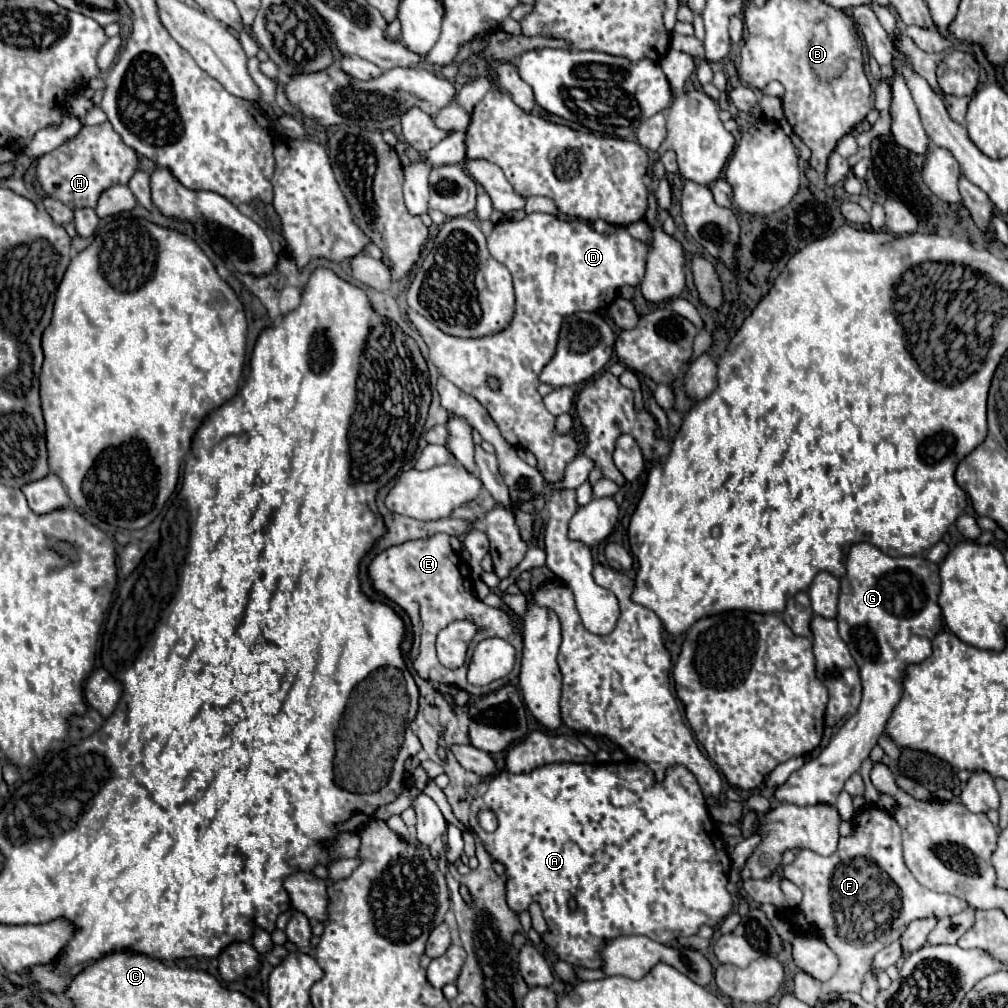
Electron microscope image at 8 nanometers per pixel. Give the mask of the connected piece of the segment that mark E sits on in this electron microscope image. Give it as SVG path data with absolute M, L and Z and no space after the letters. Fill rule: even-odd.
M434 534L434 536L422 538L422 540L408 540L406 544L398 544L394 548L388 548L388 550L380 552L370 562L368 576L370 576L372 588L376 592L380 592L382 596L386 596L388 600L396 602L410 616L412 626L416 626L414 630L420 634L420 652L418 652L418 658L414 662L414 668L416 668L420 678L430 680L434 684L452 684L452 686L458 686L460 690L466 690L468 694L490 694L490 692L502 688L504 684L508 684L512 678L518 676L520 658L522 658L522 634L516 628L516 624L514 624L514 620L508 612L504 612L502 608L490 608L472 594L470 568L450 548L450 536L448 534ZM406 586L408 586L408 590L406 590ZM460 618L472 618L482 628L478 632L478 636L474 636L470 652L484 638L502 638L502 640L506 640L508 644L514 646L516 666L504 678L504 682L492 682L488 686L478 688L478 686L468 684L468 680L466 680L468 664L462 666L462 668L450 670L450 668L444 668L438 662L436 650L434 650L436 636L442 628L446 628L450 622L460 620Z

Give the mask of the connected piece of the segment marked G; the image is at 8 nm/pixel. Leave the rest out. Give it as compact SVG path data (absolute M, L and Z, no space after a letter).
M858 542L850 548L846 560L846 576L840 578L840 598L838 598L838 632L842 640L848 644L850 654L854 656L860 678L862 678L862 702L856 714L852 714L840 732L830 740L830 744L820 752L818 758L806 762L798 772L794 772L786 784L774 788L774 798L778 802L788 802L796 806L814 806L814 804L830 804L834 806L838 794L844 788L844 782L860 770L860 764L868 758L870 750L878 742L884 732L884 724L890 718L894 706L902 696L902 672L908 664L922 662L932 654L932 638L942 628L942 610L938 606L940 578L938 564L926 560L924 556L902 556L890 558L882 550L874 548L874 544Z

